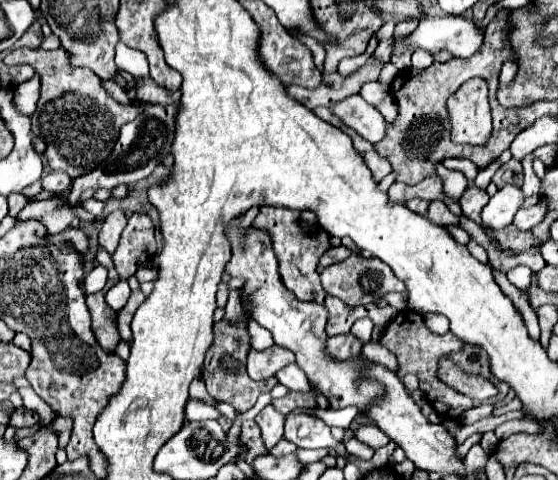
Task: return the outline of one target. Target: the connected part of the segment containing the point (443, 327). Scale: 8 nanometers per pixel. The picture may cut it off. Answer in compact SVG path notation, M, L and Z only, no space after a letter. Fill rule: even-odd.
M429 313L429 315L425 315L425 323L427 323L427 327L433 331L433 333L447 333L449 331L449 321L447 321L447 317L443 317L443 315L433 315L433 313Z

